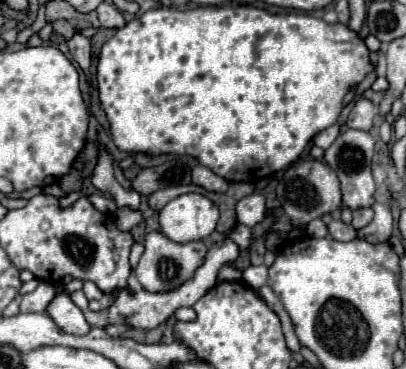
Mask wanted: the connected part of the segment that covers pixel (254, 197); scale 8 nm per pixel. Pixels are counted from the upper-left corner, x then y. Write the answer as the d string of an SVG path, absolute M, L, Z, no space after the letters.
M250 194L250 196L244 196L236 204L236 218L240 224L252 228L254 224L258 224L264 218L264 210L266 210L264 196L262 194Z

